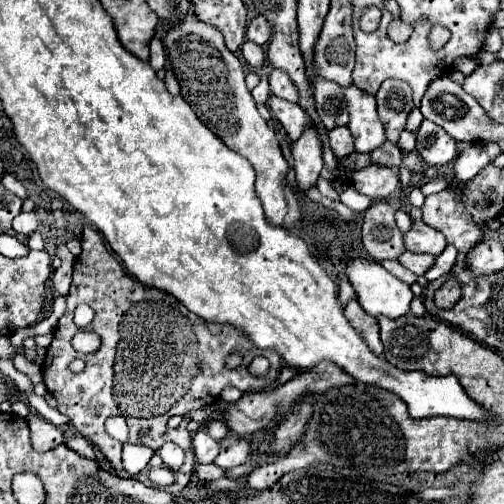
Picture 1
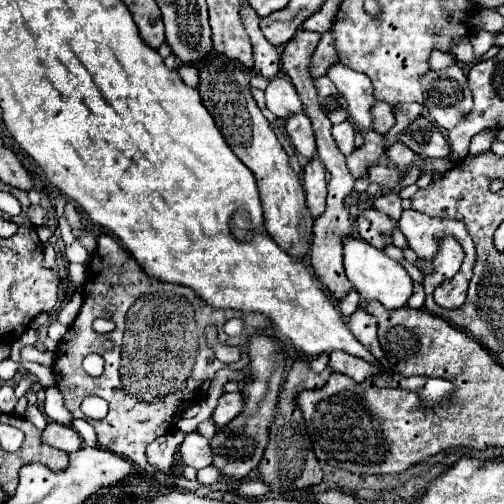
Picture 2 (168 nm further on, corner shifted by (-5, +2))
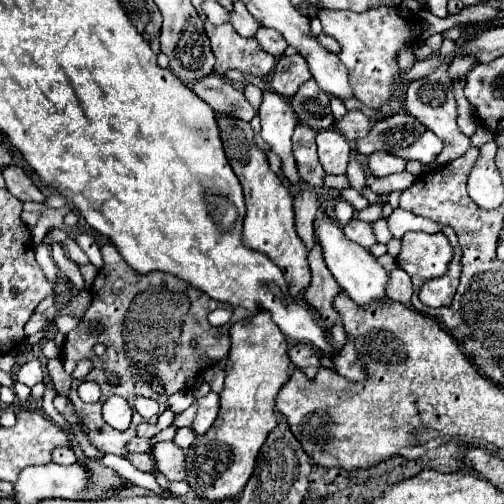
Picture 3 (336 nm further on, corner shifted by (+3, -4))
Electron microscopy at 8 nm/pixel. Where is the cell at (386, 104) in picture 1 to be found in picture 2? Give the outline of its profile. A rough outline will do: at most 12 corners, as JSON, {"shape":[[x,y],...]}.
{"shape":[[376,101],[372,107],[376,133],[388,133],[394,123],[394,105]]}

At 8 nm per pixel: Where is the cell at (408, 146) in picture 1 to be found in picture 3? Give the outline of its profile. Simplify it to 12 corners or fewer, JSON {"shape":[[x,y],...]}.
{"shape":[[372,153],[368,169],[376,177],[400,173],[406,161],[390,153]]}

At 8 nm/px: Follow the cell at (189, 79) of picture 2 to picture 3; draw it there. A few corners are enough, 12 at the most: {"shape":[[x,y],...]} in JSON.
{"shape":[[216,73],[192,91],[220,115],[252,121],[242,87]]}

